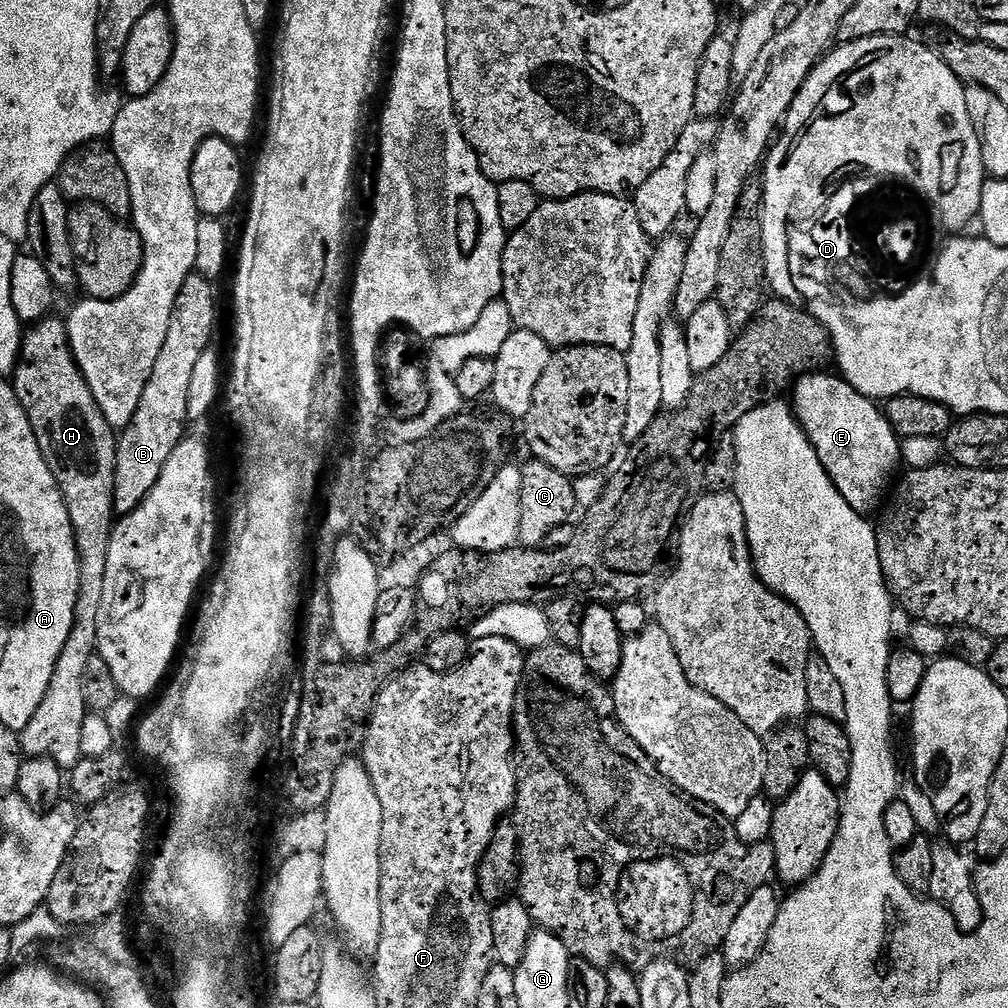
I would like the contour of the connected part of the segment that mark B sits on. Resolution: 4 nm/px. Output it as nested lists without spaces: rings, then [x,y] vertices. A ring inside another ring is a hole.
[[[193,274],[182,282],[182,290],[178,290],[178,298],[174,298],[174,314],[170,314],[170,330],[166,330],[166,342],[158,354],[158,362],[154,362],[154,371],[150,374],[150,382],[146,382],[146,390],[142,390],[142,399],[138,402],[138,410],[134,410],[134,418],[119,433],[116,442],[116,469],[114,470],[114,510],[117,517],[128,516],[136,512],[142,502],[146,502],[146,494],[154,490],[154,482],[162,474],[166,461],[180,441],[185,439],[184,427],[190,424],[188,403],[190,402],[190,382],[194,375],[194,365],[198,358],[209,351],[212,335],[216,332],[216,287],[217,285],[199,274]]]

